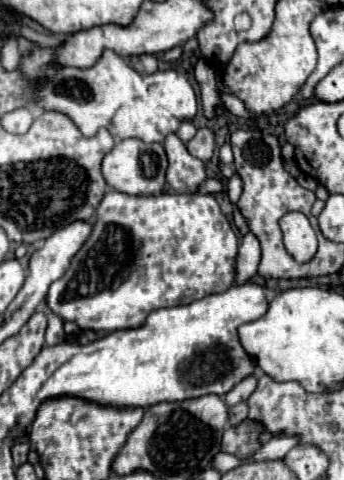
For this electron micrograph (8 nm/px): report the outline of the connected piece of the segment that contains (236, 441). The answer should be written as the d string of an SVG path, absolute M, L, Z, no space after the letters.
M245 418L245 422L241 422L241 426L229 426L223 434L223 442L221 442L221 450L229 452L241 460L251 458L259 448L259 434L265 428L261 426L261 422L249 422L249 418Z

